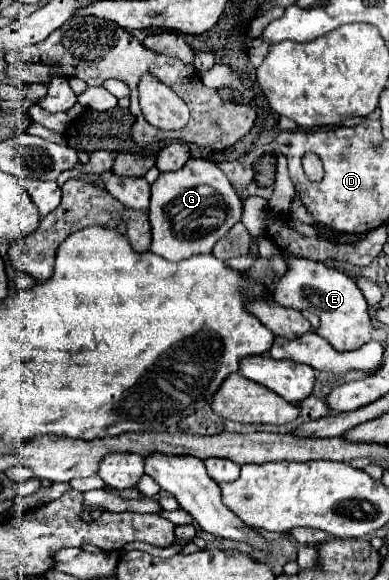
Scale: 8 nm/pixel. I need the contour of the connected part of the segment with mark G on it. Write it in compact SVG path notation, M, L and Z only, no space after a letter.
M191 158L181 170L159 174L159 178L151 184L151 208L149 208L149 224L151 224L151 252L167 258L167 260L185 260L195 254L211 254L215 242L227 234L227 230L241 220L241 200L235 194L227 176L217 168L215 162L207 158Z

